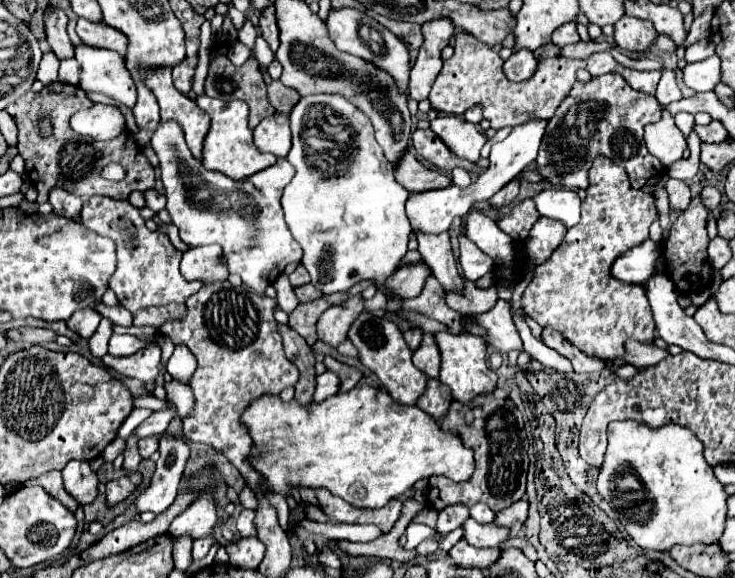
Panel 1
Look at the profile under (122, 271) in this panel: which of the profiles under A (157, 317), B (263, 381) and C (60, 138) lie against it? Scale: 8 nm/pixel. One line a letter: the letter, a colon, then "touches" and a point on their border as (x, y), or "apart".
A: touches (170, 304)
B: touches (194, 293)
C: touches (105, 195)

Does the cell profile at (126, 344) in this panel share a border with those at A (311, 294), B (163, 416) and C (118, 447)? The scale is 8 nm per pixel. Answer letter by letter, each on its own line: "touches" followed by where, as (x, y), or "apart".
A: apart
B: apart
C: apart

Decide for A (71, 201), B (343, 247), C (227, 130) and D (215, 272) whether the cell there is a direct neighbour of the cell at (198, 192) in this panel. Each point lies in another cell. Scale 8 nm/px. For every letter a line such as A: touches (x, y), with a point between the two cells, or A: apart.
A: apart
B: touches (282, 209)
C: touches (232, 177)
D: touches (220, 248)

